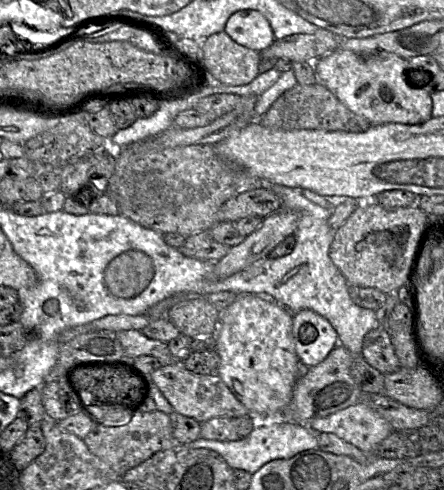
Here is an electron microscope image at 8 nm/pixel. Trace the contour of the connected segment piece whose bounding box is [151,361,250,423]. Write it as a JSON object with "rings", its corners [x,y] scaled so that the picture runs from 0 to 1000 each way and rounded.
{"rings":[[[408,737],[363,747],[340,771],[385,824],[392,839],[457,863],[482,851],[541,851],[561,837],[525,806],[502,776],[486,765],[450,765],[421,755]]]}

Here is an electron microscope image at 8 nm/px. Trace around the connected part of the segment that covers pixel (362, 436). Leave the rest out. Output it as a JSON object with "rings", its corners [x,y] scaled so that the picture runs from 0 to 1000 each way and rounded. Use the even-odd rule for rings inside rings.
{"rings":[[[815,820],[707,855],[694,871],[707,882],[750,884],[827,929],[842,929],[847,912],[885,882],[863,851]]]}

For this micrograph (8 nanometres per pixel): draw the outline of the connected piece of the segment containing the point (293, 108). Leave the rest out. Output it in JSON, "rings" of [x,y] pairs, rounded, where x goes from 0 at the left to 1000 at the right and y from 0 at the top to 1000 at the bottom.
{"rings":[[[721,169],[703,173],[667,171],[637,190],[579,247],[601,261],[637,267],[691,263],[815,271],[836,259],[824,243],[788,227],[745,186]]]}

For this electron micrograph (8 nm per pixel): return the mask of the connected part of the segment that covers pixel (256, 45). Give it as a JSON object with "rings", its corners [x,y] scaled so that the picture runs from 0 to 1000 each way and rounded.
{"rings":[[[541,20],[523,29],[507,51],[509,65],[532,88],[588,106],[619,82],[601,37],[577,20]]]}

